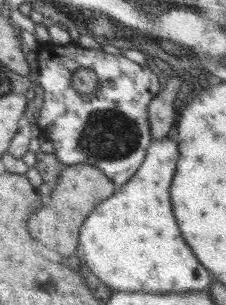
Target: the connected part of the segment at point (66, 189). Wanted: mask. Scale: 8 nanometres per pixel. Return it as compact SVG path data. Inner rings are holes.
M90 164L68 166L52 186L51 200L30 216L29 234L45 246L59 250L65 256L71 256L79 244L79 228L87 216L100 202L111 196L117 187L103 171Z

